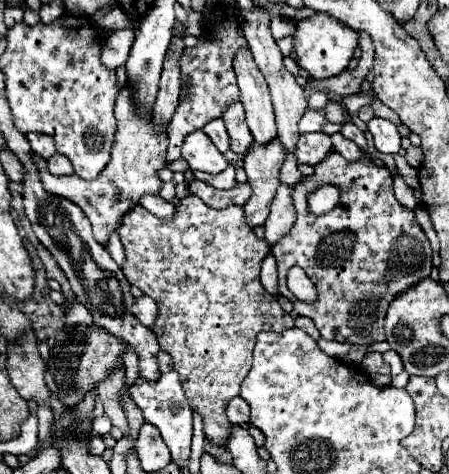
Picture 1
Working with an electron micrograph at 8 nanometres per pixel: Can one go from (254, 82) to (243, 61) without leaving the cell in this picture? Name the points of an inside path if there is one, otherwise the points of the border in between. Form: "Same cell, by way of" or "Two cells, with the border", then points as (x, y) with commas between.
Same cell, by way of (249, 79)

